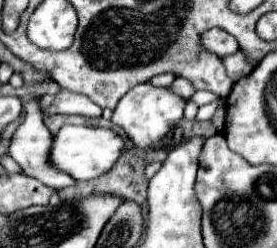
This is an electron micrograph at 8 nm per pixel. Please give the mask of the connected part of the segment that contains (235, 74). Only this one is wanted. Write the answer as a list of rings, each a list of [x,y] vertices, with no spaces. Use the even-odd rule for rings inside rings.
[[[237,51],[237,53],[229,55],[229,57],[221,57],[221,61],[223,61],[223,67],[225,67],[227,75],[231,77],[231,81],[239,81],[241,77],[249,75],[251,69],[253,69],[253,67],[249,65],[247,57],[245,57],[241,51]]]

